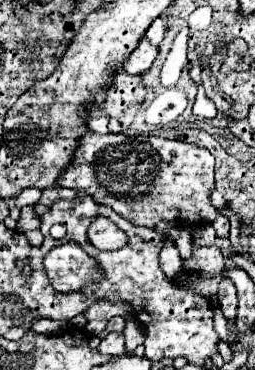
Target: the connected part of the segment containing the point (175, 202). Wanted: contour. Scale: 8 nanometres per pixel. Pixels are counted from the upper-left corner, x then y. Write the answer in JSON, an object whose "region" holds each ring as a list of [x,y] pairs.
{"region":[[[87,132],[79,138],[71,164],[61,172],[57,184],[85,190],[97,204],[111,206],[137,226],[155,226],[161,220],[185,220],[201,226],[211,224],[219,214],[209,202],[209,194],[215,188],[213,168],[215,158],[211,152],[195,144],[155,136],[101,136]]]}

